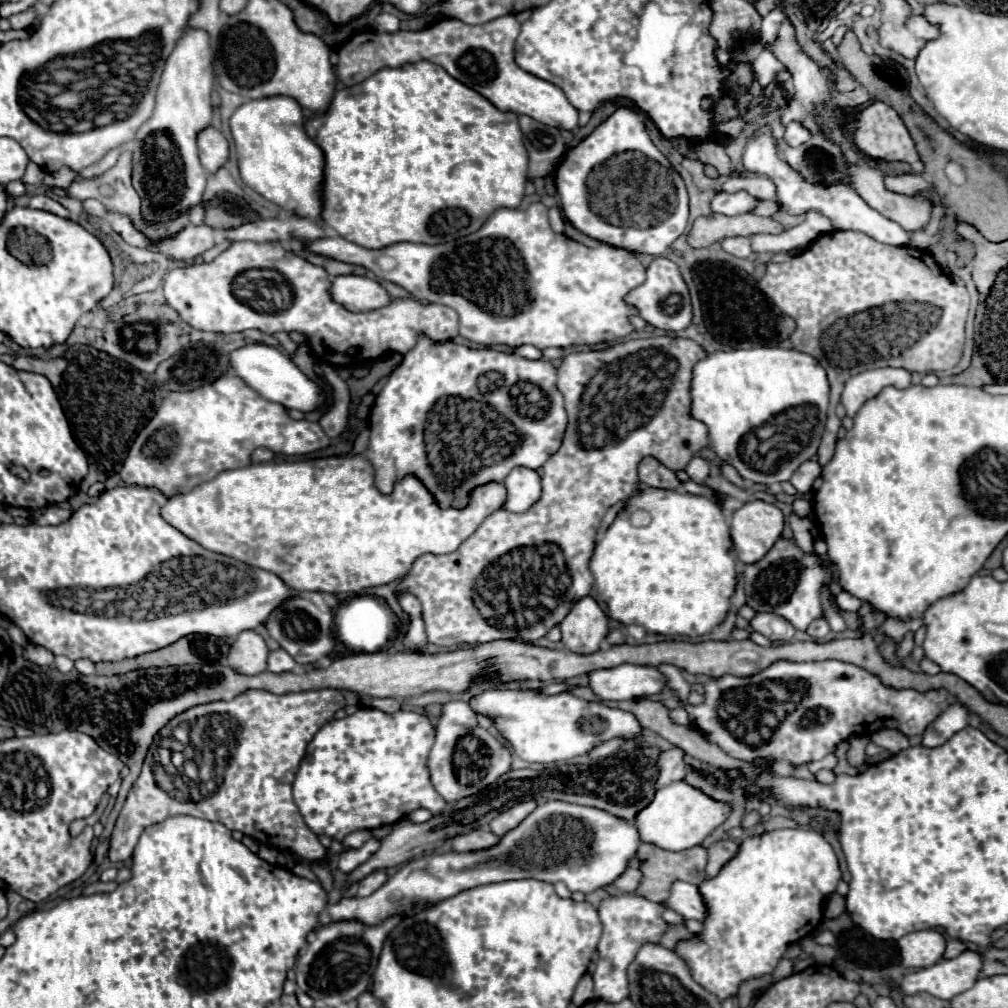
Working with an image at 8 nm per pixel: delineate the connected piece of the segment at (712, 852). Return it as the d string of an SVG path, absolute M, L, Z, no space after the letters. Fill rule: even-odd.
M718 840L710 846L706 846L708 852L708 864L706 864L706 874L710 878L714 878L718 874L718 870L736 854L738 844L734 840Z

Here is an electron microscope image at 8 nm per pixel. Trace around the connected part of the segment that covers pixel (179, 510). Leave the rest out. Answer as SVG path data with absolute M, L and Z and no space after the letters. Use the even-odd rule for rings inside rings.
M364 454L330 456L316 460L274 460L226 470L214 480L190 492L176 494L160 508L162 518L184 536L196 540L206 550L232 556L248 566L276 574L296 592L360 592L404 578L414 560L422 554L454 552L486 516L496 512L506 500L502 482L486 482L474 488L464 508L440 508L432 492L414 476L406 474L394 482L390 494L382 494L374 484L374 468Z

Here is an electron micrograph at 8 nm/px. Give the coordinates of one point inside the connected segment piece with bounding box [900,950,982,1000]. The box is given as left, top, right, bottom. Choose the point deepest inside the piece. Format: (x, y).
(955, 976)

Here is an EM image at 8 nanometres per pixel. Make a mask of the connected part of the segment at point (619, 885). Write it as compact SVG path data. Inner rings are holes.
M628 868L618 880L614 880L612 884L606 886L606 892L612 894L612 896L626 894L626 892L634 892L638 888L640 880L642 880L642 872L636 870L636 868Z

